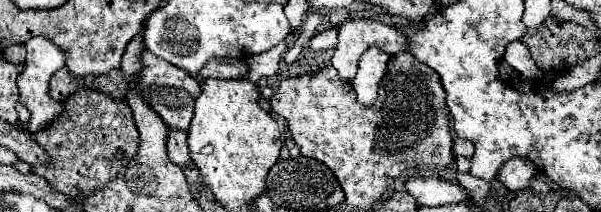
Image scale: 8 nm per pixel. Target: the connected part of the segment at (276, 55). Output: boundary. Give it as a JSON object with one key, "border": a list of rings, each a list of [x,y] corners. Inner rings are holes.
{"border":[[[292,27],[292,29],[290,29],[290,37],[286,37],[286,41],[278,43],[278,47],[270,49],[268,53],[262,53],[262,55],[256,55],[256,57],[250,57],[250,59],[248,59],[250,71],[248,71],[246,79],[252,81],[252,83],[256,83],[260,77],[270,77],[270,75],[274,75],[274,73],[278,71],[280,57],[282,57],[282,53],[288,49],[288,45],[292,43],[294,35],[296,35],[296,29]]]}

